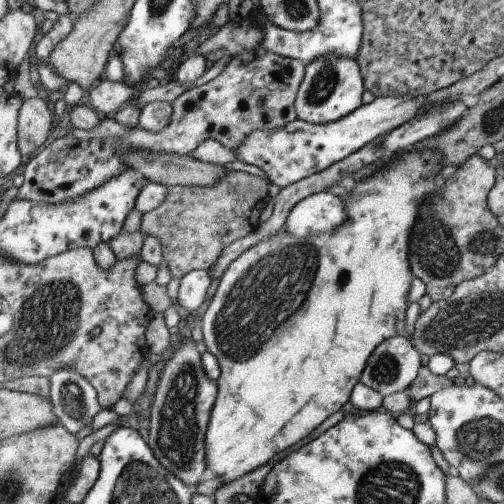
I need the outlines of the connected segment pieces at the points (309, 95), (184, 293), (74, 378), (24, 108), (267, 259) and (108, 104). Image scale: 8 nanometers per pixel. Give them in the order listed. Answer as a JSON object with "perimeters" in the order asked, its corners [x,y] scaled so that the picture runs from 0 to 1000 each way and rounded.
{"perimeters":[[[[641,109],[603,129],[603,149],[593,165],[581,214],[589,236],[631,248],[681,234],[716,210],[716,185],[722,179],[710,127],[685,109]]],[[[381,536],[353,556],[349,597],[371,619],[391,615],[407,595],[407,579],[419,556],[409,536]]],[[[117,732],[97,752],[97,796],[117,841],[145,865],[183,841],[187,825],[204,812],[188,772],[145,732]]],[[[77,192],[50,196],[38,212],[32,234],[32,284],[48,315],[87,292],[105,272],[97,254],[101,254],[101,222],[93,216],[89,200]]],[[[823,294],[812,302],[788,298],[780,306],[780,317],[772,313],[772,321],[760,333],[744,337],[736,349],[728,349],[712,361],[700,357],[696,363],[685,365],[685,375],[690,379],[673,393],[688,429],[685,429],[685,440],[677,448],[669,448],[665,456],[641,460],[641,464],[613,462],[601,472],[579,470],[573,462],[565,462],[563,466],[546,466],[536,474],[522,474],[478,500],[442,538],[435,560],[431,560],[427,581],[407,611],[403,627],[399,627],[397,649],[409,696],[433,714],[437,730],[429,754],[429,788],[417,813],[413,843],[405,861],[405,911],[411,929],[409,938],[415,946],[431,946],[450,960],[520,921],[528,921],[542,901],[550,901],[565,889],[577,889],[585,877],[601,873],[649,825],[665,821],[688,798],[692,778],[708,762],[712,742],[720,738],[720,726],[724,726],[724,718],[728,718],[740,692],[764,673],[804,665],[800,647],[804,647],[804,611],[812,603],[808,575],[812,575],[812,552],[815,552],[812,548],[812,516],[808,516],[812,460],[815,460],[812,452],[819,452],[819,440],[827,433],[823,429],[827,409],[839,397],[839,389],[875,381],[879,357],[867,357],[867,345],[875,337],[871,317],[875,317],[875,310],[867,302],[855,302],[851,294],[839,294],[839,298]]],[[[200,159],[188,175],[169,187],[165,202],[185,214],[198,232],[230,222],[246,198],[260,194],[262,171],[244,163]]]]}

